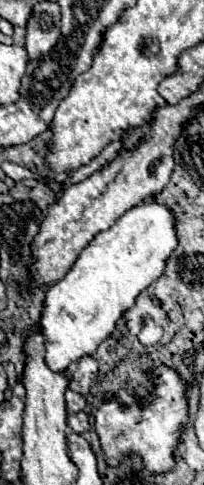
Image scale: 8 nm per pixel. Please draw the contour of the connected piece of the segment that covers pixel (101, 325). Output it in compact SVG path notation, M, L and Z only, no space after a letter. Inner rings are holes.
M152 198L130 208L126 214L122 214L116 220L112 228L98 232L94 240L80 252L80 256L76 258L74 266L66 272L66 276L60 282L52 284L46 292L42 314L38 320L38 328L44 336L44 346L46 346L46 366L54 372L64 372L72 362L92 354L100 346L100 342L114 332L116 320L128 308L134 306L136 296L160 278L166 266L166 258L176 248L176 244L178 238L174 230L172 212Z

